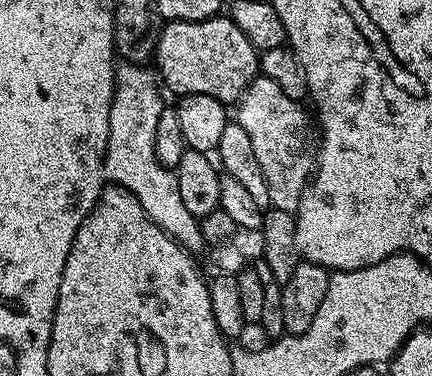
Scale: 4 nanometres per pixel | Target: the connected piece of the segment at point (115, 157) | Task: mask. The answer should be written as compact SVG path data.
M126 61L116 66L115 96L109 109L109 141L103 158L103 177L108 184L124 187L133 193L133 197L141 201L141 209L145 209L145 213L169 238L176 239L186 251L198 253L205 247L200 220L185 209L174 170L161 165L153 149L157 117L161 117L165 100L159 96L161 87L156 76L147 70L146 66Z

